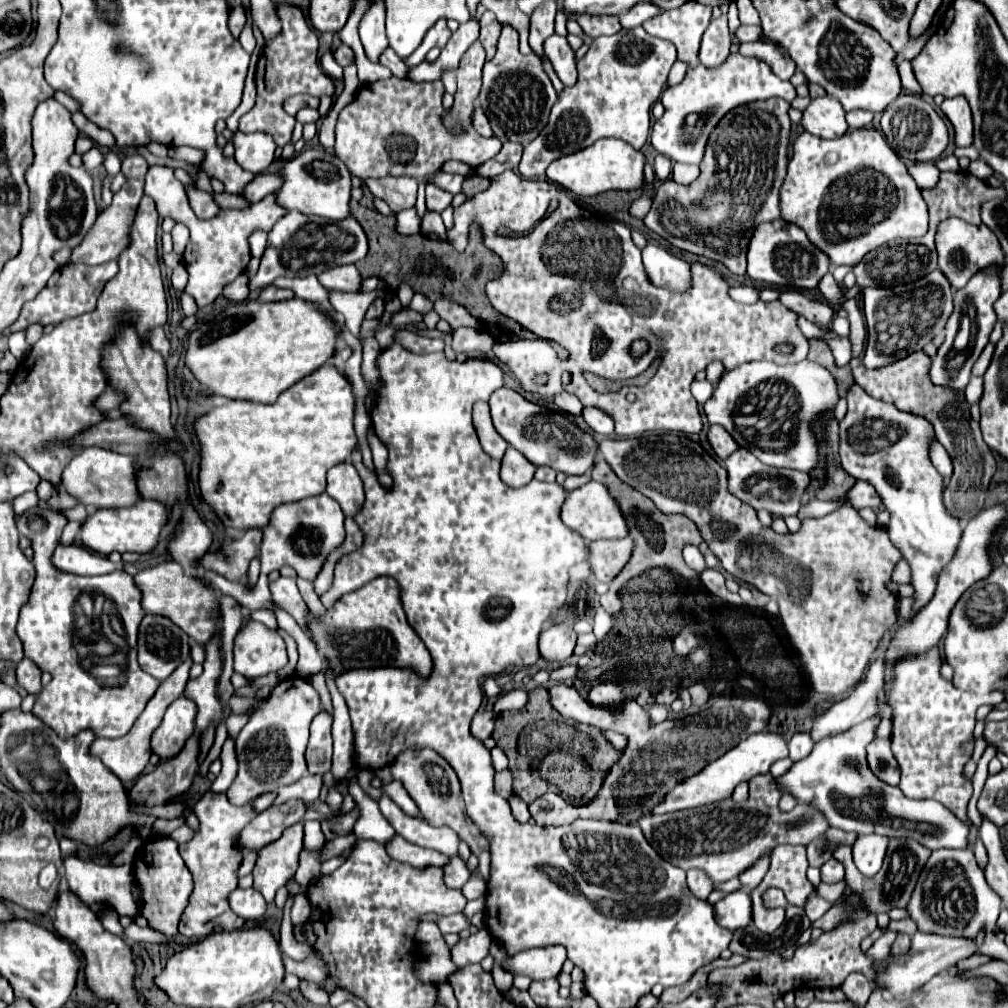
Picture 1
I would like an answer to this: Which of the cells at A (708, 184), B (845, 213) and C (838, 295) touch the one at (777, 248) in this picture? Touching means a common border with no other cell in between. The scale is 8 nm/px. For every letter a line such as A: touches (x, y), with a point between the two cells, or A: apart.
A: touches (750, 241)
B: touches (809, 239)
C: touches (820, 280)

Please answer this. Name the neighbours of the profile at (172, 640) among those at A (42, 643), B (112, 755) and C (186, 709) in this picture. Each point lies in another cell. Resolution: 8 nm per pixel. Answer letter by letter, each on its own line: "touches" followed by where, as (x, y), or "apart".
A: touches (137, 652)
B: touches (174, 670)
C: apart

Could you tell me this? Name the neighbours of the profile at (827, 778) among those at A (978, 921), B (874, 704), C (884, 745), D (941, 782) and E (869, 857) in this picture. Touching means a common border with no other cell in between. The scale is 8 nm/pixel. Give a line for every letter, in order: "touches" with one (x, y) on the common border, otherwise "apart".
A: touches (950, 848)
B: touches (847, 728)
C: touches (872, 771)
D: touches (934, 800)
E: touches (876, 834)

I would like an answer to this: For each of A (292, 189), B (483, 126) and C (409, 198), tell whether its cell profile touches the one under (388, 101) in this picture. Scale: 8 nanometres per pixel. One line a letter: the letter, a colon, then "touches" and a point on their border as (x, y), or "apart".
A: touches (343, 162)
B: touches (481, 134)
C: touches (393, 176)

